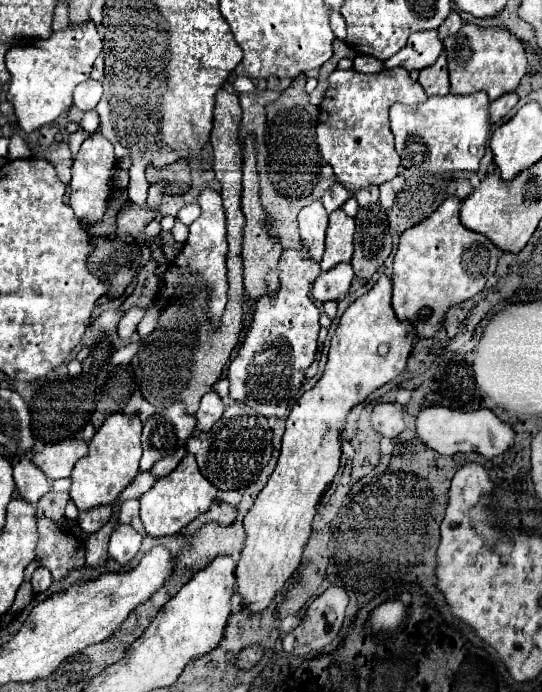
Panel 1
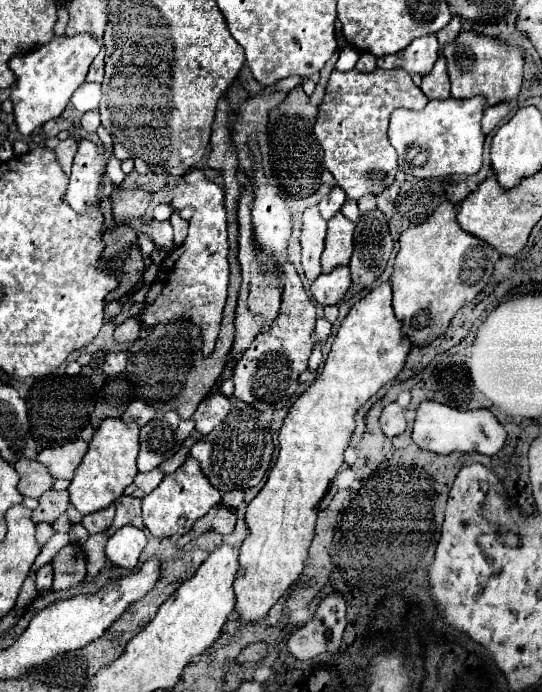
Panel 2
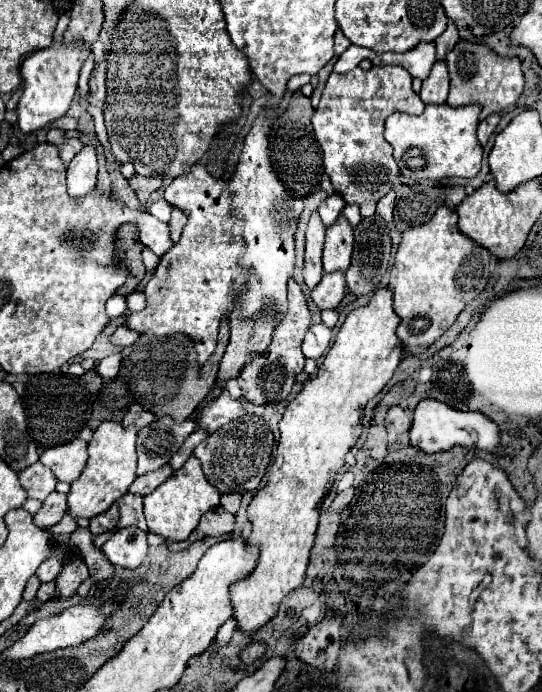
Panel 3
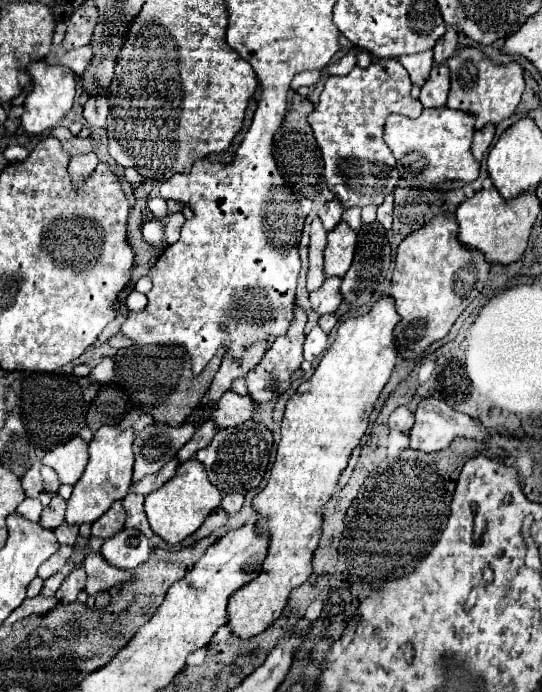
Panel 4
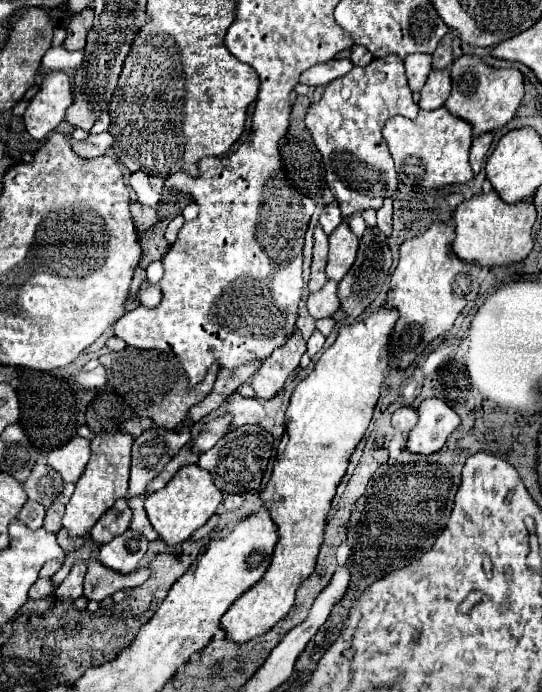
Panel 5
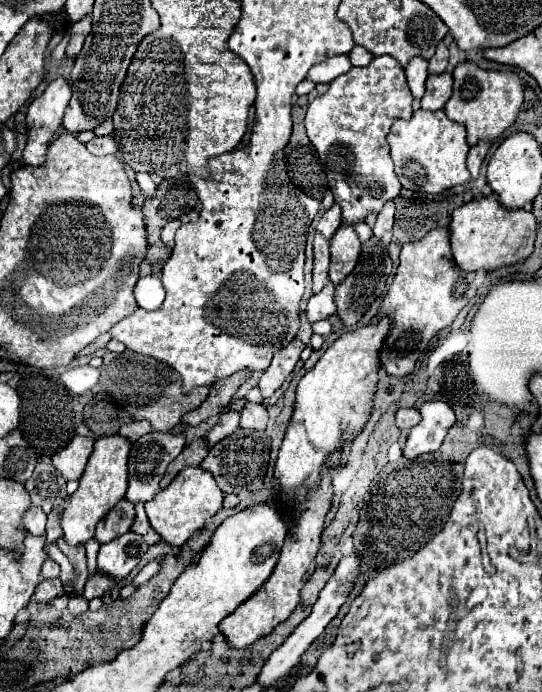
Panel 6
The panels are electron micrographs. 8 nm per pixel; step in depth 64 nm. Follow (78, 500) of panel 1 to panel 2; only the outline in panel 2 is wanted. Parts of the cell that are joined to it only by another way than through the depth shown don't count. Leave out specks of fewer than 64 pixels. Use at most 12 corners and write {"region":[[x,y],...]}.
{"region":[[106,418],[68,486],[82,516],[134,482],[134,422]]}

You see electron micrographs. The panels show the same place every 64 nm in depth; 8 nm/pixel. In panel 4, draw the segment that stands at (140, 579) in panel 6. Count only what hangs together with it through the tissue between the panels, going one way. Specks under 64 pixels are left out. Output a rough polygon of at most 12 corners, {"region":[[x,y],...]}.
{"region":[[98,552],[82,565],[88,596],[108,592],[136,578],[112,568]]}

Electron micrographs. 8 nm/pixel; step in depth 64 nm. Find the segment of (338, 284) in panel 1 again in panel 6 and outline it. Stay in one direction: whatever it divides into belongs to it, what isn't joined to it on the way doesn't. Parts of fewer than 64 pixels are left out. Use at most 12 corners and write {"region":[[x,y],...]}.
{"region":[[334,284],[308,300],[310,322],[326,320],[336,312]]}

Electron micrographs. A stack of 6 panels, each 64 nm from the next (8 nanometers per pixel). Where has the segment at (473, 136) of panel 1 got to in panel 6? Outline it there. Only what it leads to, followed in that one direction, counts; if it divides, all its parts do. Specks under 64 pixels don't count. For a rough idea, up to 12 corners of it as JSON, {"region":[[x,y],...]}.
{"region":[[418,110],[388,144],[400,184],[440,194],[470,180],[464,126]]}

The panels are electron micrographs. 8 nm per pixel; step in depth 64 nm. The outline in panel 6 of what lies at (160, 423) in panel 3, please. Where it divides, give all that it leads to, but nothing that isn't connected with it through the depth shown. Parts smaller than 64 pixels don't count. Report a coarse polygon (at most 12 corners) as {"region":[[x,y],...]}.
{"region":[[150,432],[132,444],[126,500],[148,502],[184,436]]}

